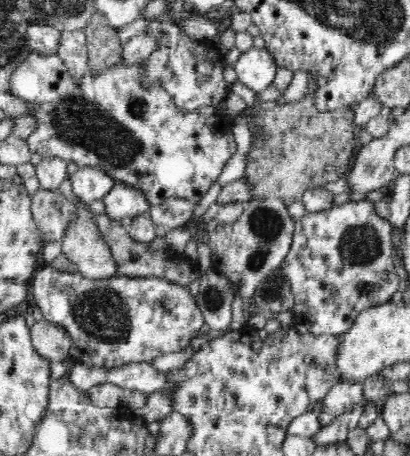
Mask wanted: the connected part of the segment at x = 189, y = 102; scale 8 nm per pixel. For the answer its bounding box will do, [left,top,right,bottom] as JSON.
[143,19,231,113]

